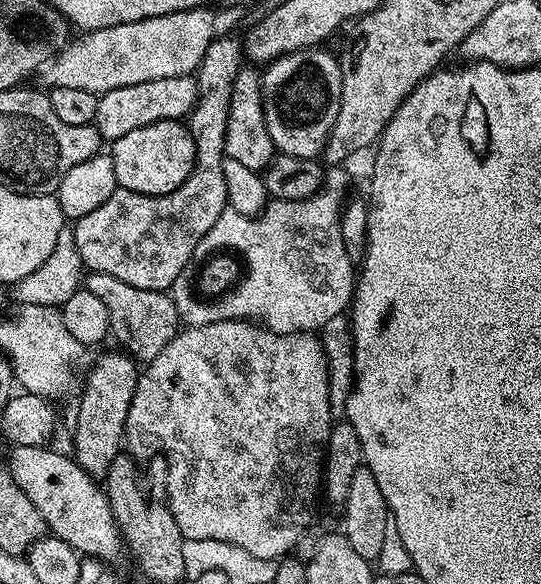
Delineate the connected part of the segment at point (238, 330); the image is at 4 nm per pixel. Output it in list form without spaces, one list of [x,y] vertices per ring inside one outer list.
[[[248,318],[219,320],[206,326],[184,328],[158,354],[158,358],[147,361],[148,368],[136,378],[134,398],[130,412],[126,414],[124,444],[127,455],[145,462],[161,452],[168,459],[168,500],[166,507],[174,514],[178,530],[185,540],[217,540],[234,546],[242,546],[257,558],[279,561],[293,551],[302,532],[313,523],[312,511],[316,508],[316,495],[322,492],[324,458],[330,438],[334,417],[330,410],[328,389],[328,363],[319,339],[307,332],[272,332]]]

